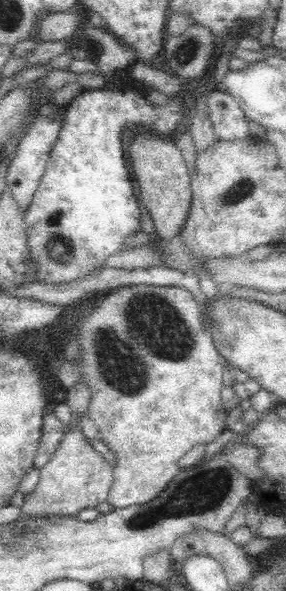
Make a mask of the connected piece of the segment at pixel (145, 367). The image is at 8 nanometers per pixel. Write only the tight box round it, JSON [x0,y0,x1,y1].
[57,284,228,508]

